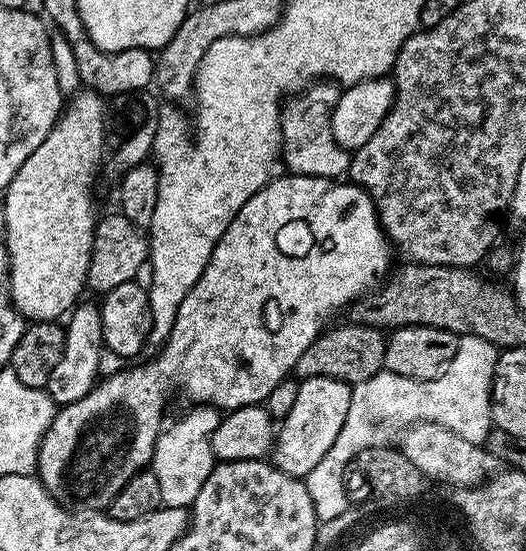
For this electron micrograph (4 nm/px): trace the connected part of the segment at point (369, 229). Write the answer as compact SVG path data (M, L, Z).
M275 176L274 180L269 181L264 188L256 191L256 195L252 195L252 199L248 199L248 203L244 203L244 207L240 207L240 211L236 211L232 223L228 223L228 231L224 231L224 235L220 235L216 247L205 258L204 275L200 275L200 279L192 287L192 291L188 291L188 295L184 295L184 299L178 305L176 323L172 327L166 344L157 350L158 358L148 362L147 365L134 365L131 369L122 369L119 373L112 374L111 377L103 376L95 384L94 389L88 391L88 395L84 395L84 399L76 399L76 403L63 405L55 412L52 423L46 428L46 434L42 436L40 443L36 474L38 480L61 505L85 507L90 511L105 510L110 501L116 499L118 492L132 480L134 474L143 472L153 462L154 448L164 428L162 412L166 409L166 400L177 389L188 400L194 401L190 403L197 403L202 407L213 407L219 411L229 411L249 405L262 405L272 391L272 387L287 380L297 370L300 355L304 355L304 351L308 351L310 344L335 320L335 318L333 319L334 313L340 312L342 308L343 312L359 297L364 297L378 288L383 278L391 272L390 253L392 254L392 246L386 240L382 224L378 222L378 212L374 209L374 200L359 185L346 179L333 177Z

